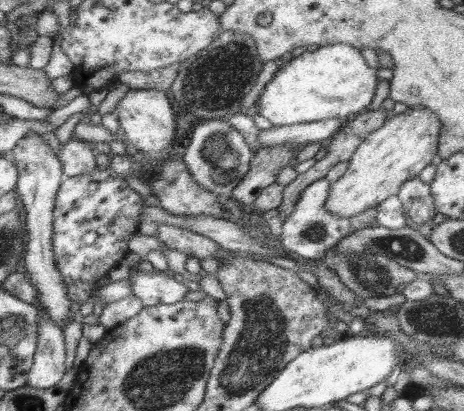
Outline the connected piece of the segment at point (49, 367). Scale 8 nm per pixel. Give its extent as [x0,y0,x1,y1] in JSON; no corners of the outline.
[26,314,66,390]

